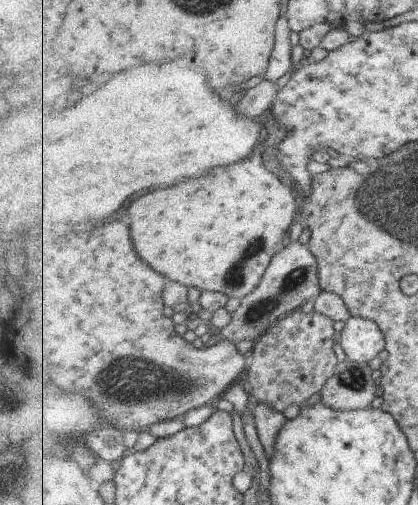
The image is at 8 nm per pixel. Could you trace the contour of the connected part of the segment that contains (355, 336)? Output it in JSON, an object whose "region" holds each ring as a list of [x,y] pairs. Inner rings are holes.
{"region":[[[355,316],[346,322],[341,344],[347,359],[356,363],[371,362],[388,348],[386,334],[377,321]]]}

